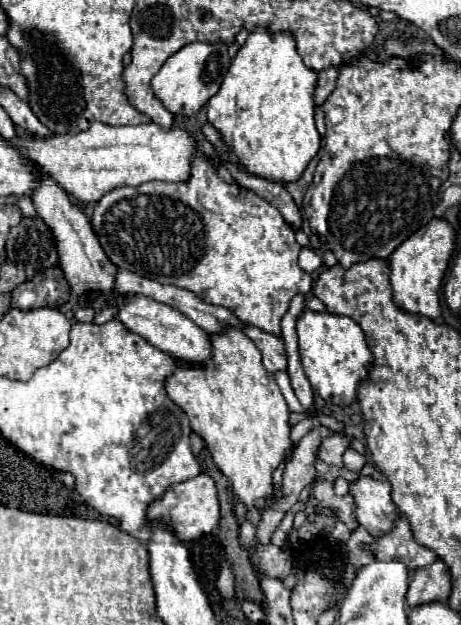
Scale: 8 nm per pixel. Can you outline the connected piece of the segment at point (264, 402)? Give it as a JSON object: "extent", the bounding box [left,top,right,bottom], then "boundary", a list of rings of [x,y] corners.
{"extent":[166,329,296,513],"boundary":[[[228,329],[226,333],[212,335],[210,339],[212,359],[208,361],[208,365],[192,367],[178,363],[174,375],[166,381],[166,393],[188,415],[192,431],[206,441],[214,463],[230,479],[236,499],[246,505],[246,511],[256,509],[258,513],[264,513],[266,509],[276,507],[284,497],[282,487],[274,485],[272,473],[288,461],[288,453],[292,453],[292,449],[296,447],[296,443],[290,439],[290,411],[272,373],[262,367],[260,351],[244,333],[240,333],[238,329]]]}

